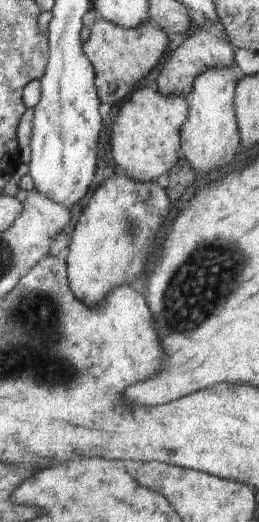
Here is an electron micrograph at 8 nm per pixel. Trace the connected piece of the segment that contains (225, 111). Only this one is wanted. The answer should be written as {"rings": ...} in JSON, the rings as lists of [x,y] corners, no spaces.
{"rings":[[[236,64],[212,67],[199,74],[187,96],[187,118],[180,132],[180,156],[188,162],[196,175],[222,169],[240,155],[240,139],[235,116],[234,98],[237,83]]]}

